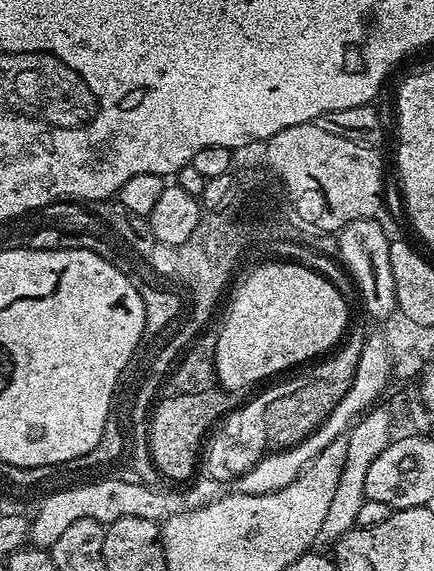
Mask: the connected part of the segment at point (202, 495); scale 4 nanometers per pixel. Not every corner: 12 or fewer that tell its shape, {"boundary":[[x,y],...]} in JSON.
{"boundary":[[96,478],[48,491],[30,517],[30,543],[49,550],[73,522],[162,522],[221,495],[196,479],[188,492]]}

